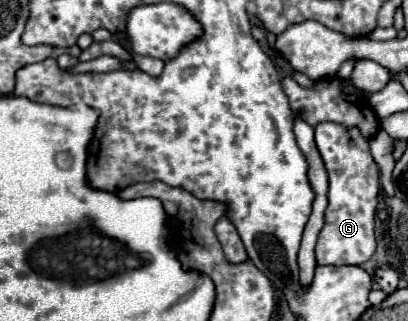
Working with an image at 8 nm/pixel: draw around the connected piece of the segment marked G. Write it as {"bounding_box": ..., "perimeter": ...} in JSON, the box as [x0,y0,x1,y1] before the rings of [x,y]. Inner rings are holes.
{"bounding_box":[315,123,379,265],"perimeter":[[[319,123],[315,143],[329,173],[329,205],[325,225],[315,245],[317,265],[363,265],[375,253],[375,211],[379,203],[379,167],[369,151],[369,141],[357,127]]]}

